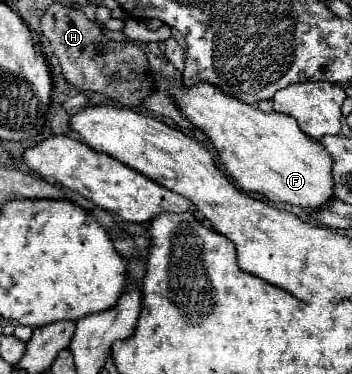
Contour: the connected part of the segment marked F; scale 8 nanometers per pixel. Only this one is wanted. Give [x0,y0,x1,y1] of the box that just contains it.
[169,83,335,213]

